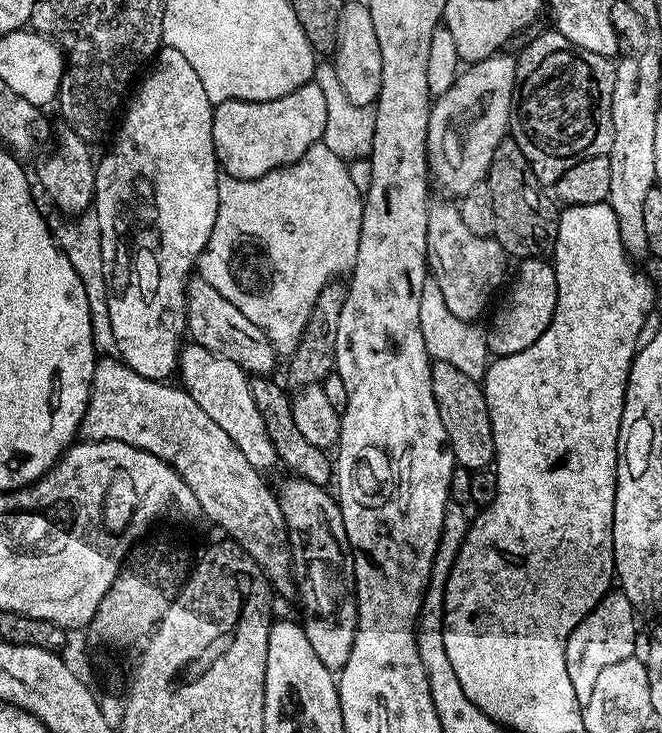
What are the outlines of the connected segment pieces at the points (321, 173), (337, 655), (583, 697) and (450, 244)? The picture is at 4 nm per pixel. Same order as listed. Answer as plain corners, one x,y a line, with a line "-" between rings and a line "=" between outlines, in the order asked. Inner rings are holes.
323,142
306,150
306,154
302,154
302,158
295,160
291,166
276,168
268,175
254,178
248,183
227,174
221,175
218,182
219,231
230,242
227,247
228,272
236,276
236,288
256,288
256,280
268,280
268,296
276,292
280,300
318,302
318,293
326,285
351,273
356,265
364,195
367,195
372,177
371,159
364,157
347,164
-
244,256
260,256
260,260
252,264
252,258
240,260
=
287,479
278,487
278,499
288,527
292,574
296,581
296,596
304,611
302,623
306,638
310,638
310,646
314,646
314,654
318,654
322,666
339,670
346,666
350,650
354,650
356,633
354,558
346,538
342,510
337,497
327,487
309,480
=
610,590
597,602
594,610
590,610
586,618
574,626
566,642
566,670
570,673
570,682
581,706
590,702
590,693
594,691
598,674
602,674
606,666
614,666
614,662
622,662
637,651
636,619
638,613
632,607
630,598
626,598
624,592
=
433,203
428,210
428,270
431,279
436,280
438,289
442,290
442,297
445,298
446,306
455,318
469,321
479,321
479,316
488,308
488,303
492,300
492,295
505,287
504,275
508,272
510,257
505,252
500,241
492,236
479,236
474,234
462,222
462,214
455,203
436,204

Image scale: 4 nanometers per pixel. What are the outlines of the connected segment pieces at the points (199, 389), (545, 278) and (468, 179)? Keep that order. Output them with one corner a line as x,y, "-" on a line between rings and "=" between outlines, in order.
188,342
180,350
179,376
181,380
179,383
184,391
190,394
190,398
194,398
194,402
198,402
198,406
202,406
202,410
206,410
209,418
214,418
214,422
218,422
218,426
222,426
222,430
226,430
226,434
230,434
234,446
238,446
238,450
242,450
242,454
246,454
250,466
254,466
262,474
267,473
267,468
277,467
274,442
270,442
270,434
266,434
266,422
262,422
262,414
258,414
258,406
254,406
254,394
250,394
252,381
249,373
234,362
230,362
230,358
222,358
222,354
214,354
210,350
206,350
206,346
=
525,257
519,264
516,278
509,285
510,298
501,306
487,331
487,348
493,357
521,353
533,345
549,328
557,306
557,276
555,267
541,257
=
504,55
476,60
469,68
467,65
454,86
435,97
428,113
428,171
435,187
445,188
452,198
465,196
474,186
485,183
494,150
509,135
517,57

